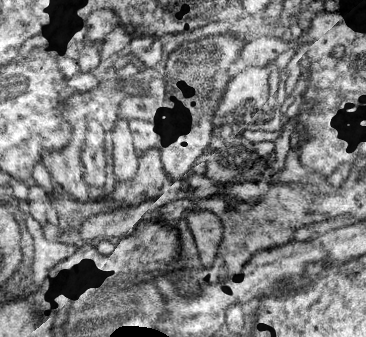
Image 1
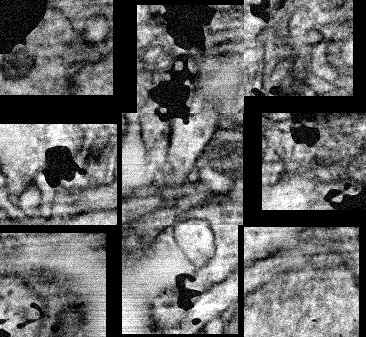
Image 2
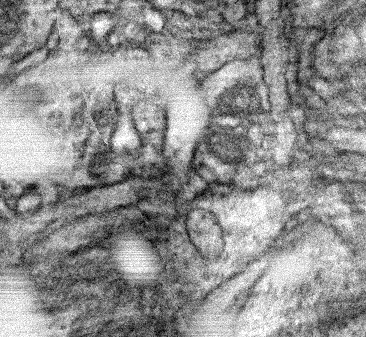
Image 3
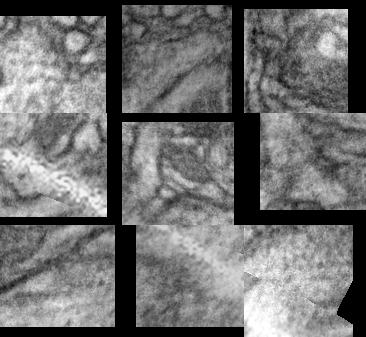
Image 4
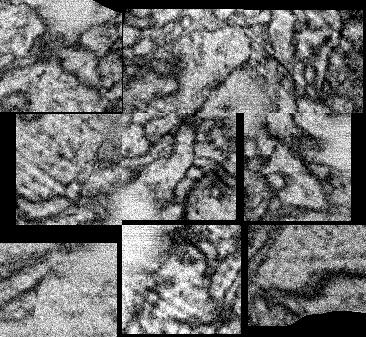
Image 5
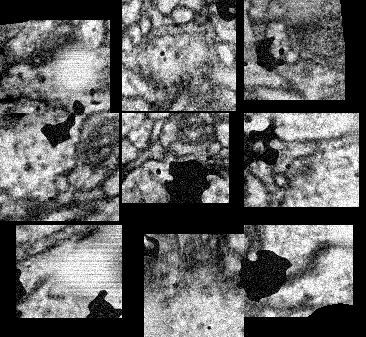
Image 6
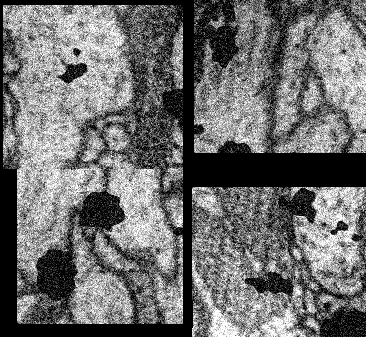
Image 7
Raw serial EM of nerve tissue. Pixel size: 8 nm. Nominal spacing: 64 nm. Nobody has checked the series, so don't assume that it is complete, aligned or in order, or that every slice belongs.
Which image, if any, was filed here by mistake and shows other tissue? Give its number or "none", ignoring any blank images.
7

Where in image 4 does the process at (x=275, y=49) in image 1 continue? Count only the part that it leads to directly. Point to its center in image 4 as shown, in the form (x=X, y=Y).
(x=152, y=68)

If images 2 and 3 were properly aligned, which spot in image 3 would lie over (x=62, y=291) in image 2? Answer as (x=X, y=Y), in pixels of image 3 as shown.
(x=80, y=299)

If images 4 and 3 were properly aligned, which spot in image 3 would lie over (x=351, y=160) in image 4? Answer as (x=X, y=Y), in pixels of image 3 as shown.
(x=343, y=177)

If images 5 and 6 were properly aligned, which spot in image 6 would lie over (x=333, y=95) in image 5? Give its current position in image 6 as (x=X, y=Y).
(x=300, y=66)

